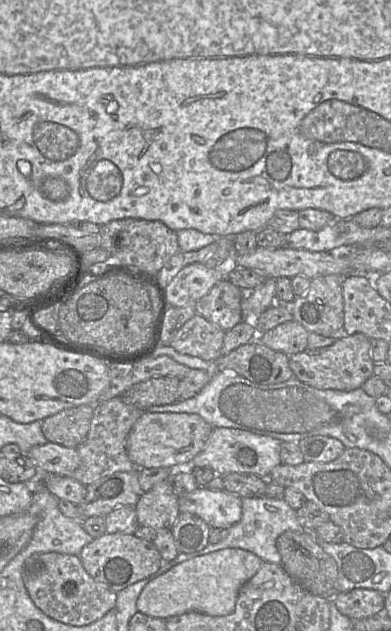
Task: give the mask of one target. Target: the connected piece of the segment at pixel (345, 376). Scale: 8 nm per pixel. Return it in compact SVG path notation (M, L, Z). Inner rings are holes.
M341 333L331 345L319 349L307 349L290 356L293 376L318 389L351 391L361 387L374 375L375 362L371 357L371 340L362 333Z

